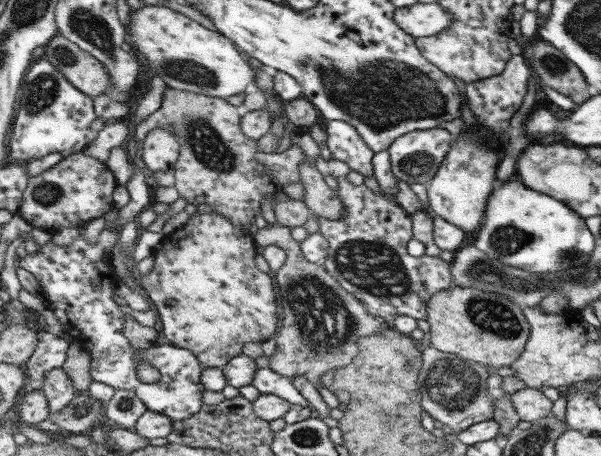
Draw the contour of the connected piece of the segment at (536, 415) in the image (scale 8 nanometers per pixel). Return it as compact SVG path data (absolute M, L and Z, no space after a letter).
M526 387L509 395L519 420L533 423L535 420L550 414L552 401L538 389Z

